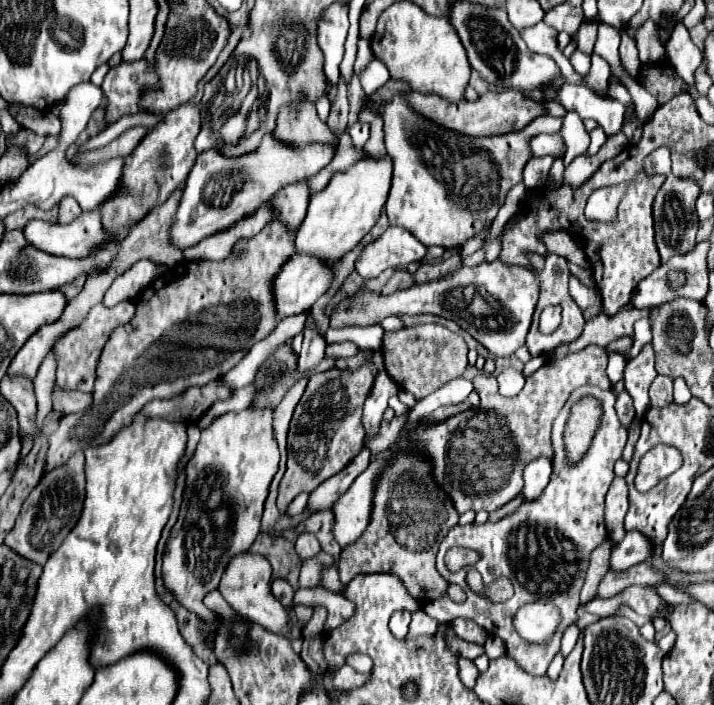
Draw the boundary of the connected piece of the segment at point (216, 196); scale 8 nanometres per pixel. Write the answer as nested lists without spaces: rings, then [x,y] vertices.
[[[266,134],[262,144],[244,156],[228,158],[218,150],[202,152],[188,176],[176,224],[170,230],[172,242],[184,250],[196,246],[200,240],[212,234],[228,230],[236,222],[252,216],[262,204],[270,202],[284,186],[316,176],[332,162],[334,154],[334,142],[312,142],[306,148],[294,148],[292,144],[276,140],[274,134]]]

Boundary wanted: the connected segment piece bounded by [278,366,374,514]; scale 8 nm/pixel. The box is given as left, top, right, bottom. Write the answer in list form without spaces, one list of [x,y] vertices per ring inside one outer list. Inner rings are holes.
[[[366,366],[356,370],[326,370],[312,374],[300,398],[288,432],[288,468],[278,486],[278,510],[284,514],[300,492],[314,492],[324,480],[338,474],[364,446],[362,408],[374,376]]]

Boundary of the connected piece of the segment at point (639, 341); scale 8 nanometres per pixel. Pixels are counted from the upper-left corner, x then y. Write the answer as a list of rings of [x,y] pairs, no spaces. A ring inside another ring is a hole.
[[[636,322],[634,324],[634,332],[636,332],[636,342],[633,343],[632,348],[627,353],[621,353],[625,359],[635,358],[640,353],[640,348],[652,340],[652,324],[650,322]]]

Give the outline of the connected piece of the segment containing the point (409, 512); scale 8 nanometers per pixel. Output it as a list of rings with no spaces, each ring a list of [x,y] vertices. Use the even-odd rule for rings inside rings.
[[[400,452],[388,458],[374,486],[368,528],[354,544],[342,548],[338,568],[340,580],[344,584],[348,584],[358,574],[394,572],[404,580],[404,586],[420,604],[428,604],[446,594],[448,582],[438,574],[434,564],[438,544],[448,534],[448,530],[456,526],[458,516],[446,492],[436,484],[430,460],[422,458],[422,454],[412,452]]]

